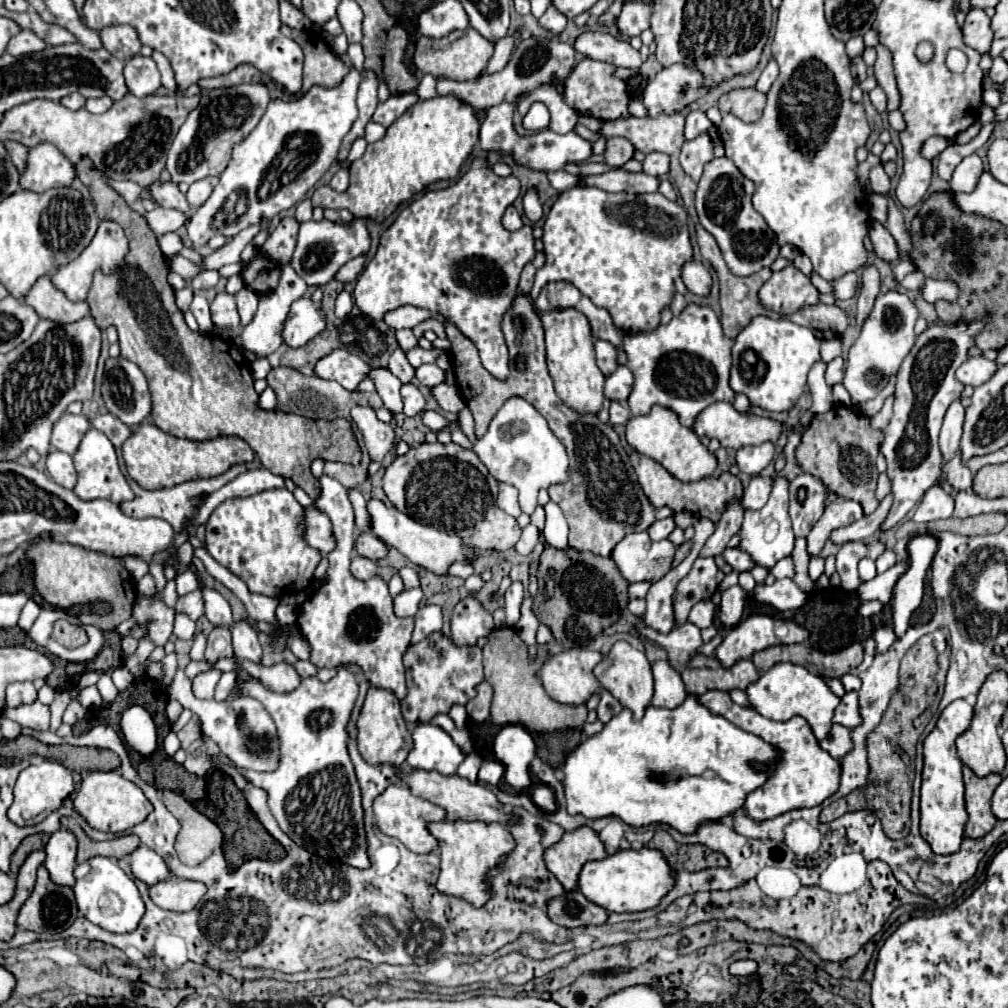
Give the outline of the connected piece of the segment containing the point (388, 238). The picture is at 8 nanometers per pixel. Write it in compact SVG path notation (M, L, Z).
M474 160L474 162L472 162L472 168L470 168L454 186L448 186L448 188L444 188L444 190L430 190L430 192L422 194L418 200L414 200L410 206L406 206L406 208L400 212L400 216L396 218L396 222L382 234L380 246L378 246L374 258L366 264L364 272L362 272L362 274L358 276L358 280L356 280L356 288L354 288L356 306L358 306L366 316L370 316L370 318L374 318L374 320L382 320L382 316L384 316L386 312L396 310L396 308L400 308L402 304L410 304L410 306L418 306L418 308L428 308L428 310L440 312L440 314L444 314L448 320L452 320L452 322L458 326L458 330L460 330L466 338L470 338L470 340L476 344L484 368L486 368L494 378L506 380L510 374L510 359L508 350L506 350L506 344L504 344L504 338L502 338L500 324L502 324L502 316L510 310L510 304L514 302L514 296L518 294L518 278L520 278L520 272L522 272L524 264L532 262L532 260L534 260L534 254L536 254L532 228L520 228L518 232L508 232L508 230L502 226L502 222L500 222L504 208L510 206L512 202L508 202L508 204L502 204L502 202L500 202L498 208L496 208L496 198L516 198L518 194L520 194L520 182L518 182L514 176L508 176L508 178L496 176L496 174L486 166L484 160Z

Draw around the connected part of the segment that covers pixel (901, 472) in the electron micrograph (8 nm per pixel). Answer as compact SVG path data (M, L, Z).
M986 312L986 316L978 320L958 320L958 324L946 324L942 320L930 324L922 334L918 334L914 348L902 362L896 376L894 414L884 430L884 442L880 448L888 464L886 472L892 484L890 492L894 496L894 504L878 534L894 528L922 500L924 492L938 482L938 476L942 474L938 432L948 406L954 400L960 400L964 390L964 384L954 372L970 358L968 352L974 348L978 332L990 324L990 316L994 316L994 312Z

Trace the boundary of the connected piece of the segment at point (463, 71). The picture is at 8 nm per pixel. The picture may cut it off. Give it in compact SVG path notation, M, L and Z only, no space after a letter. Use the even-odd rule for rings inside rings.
M466 28L462 32L452 32L446 38L434 40L434 38L418 38L416 52L414 52L414 66L422 74L432 74L436 78L444 76L450 80L472 80L480 76L480 72L488 66L490 58L494 54L494 44L486 38L482 38L476 30Z

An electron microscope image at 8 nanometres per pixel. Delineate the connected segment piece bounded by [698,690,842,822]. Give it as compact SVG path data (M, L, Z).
M710 690L710 692L702 694L698 698L698 702L702 702L706 708L710 708L710 712L724 716L738 728L760 736L762 740L778 746L784 752L778 762L778 768L770 776L770 780L764 786L756 788L752 794L748 794L744 808L750 818L760 822L760 820L774 818L774 816L794 810L794 808L818 806L838 790L840 774L842 774L840 762L836 758L832 758L826 750L820 748L810 724L804 718L794 716L786 722L774 722L774 720L768 720L762 714L758 714L754 708L742 708L742 706L734 704L730 700L728 692L720 692L720 690Z

